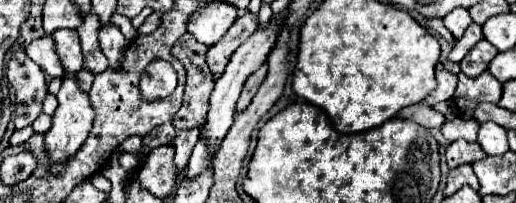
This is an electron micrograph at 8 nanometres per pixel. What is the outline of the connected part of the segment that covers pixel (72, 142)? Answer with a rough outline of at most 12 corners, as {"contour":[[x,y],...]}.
{"contour":[[62,77],[46,133],[52,163],[80,149],[94,123],[90,95]]}

